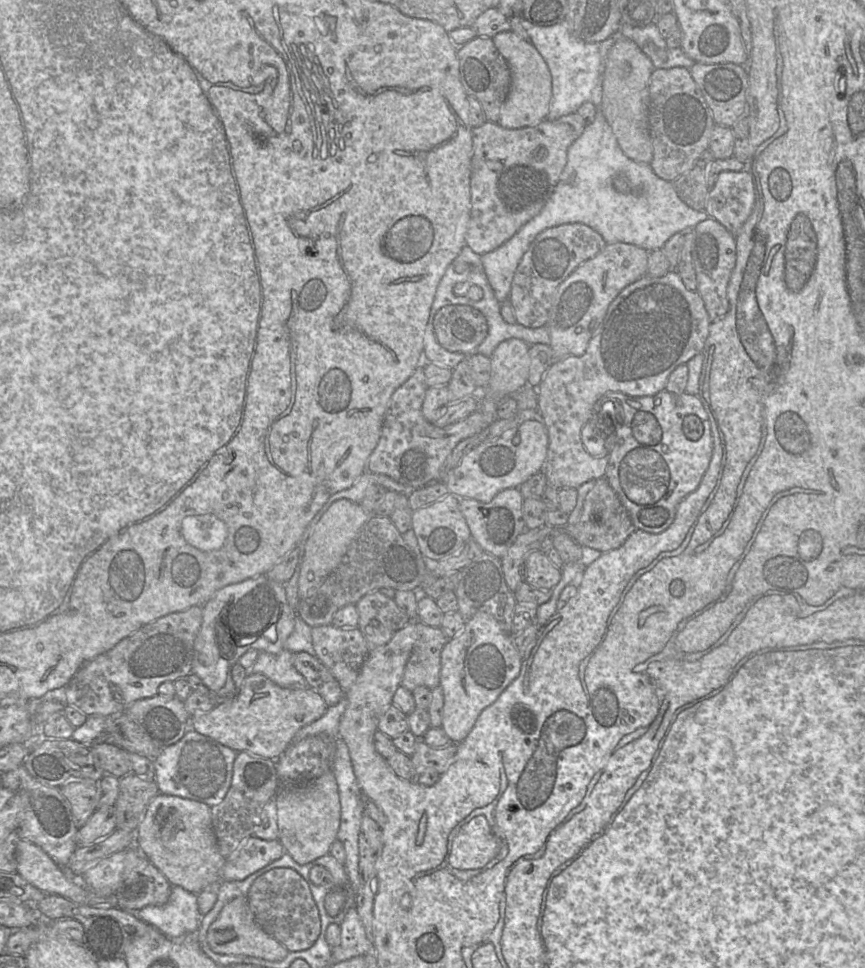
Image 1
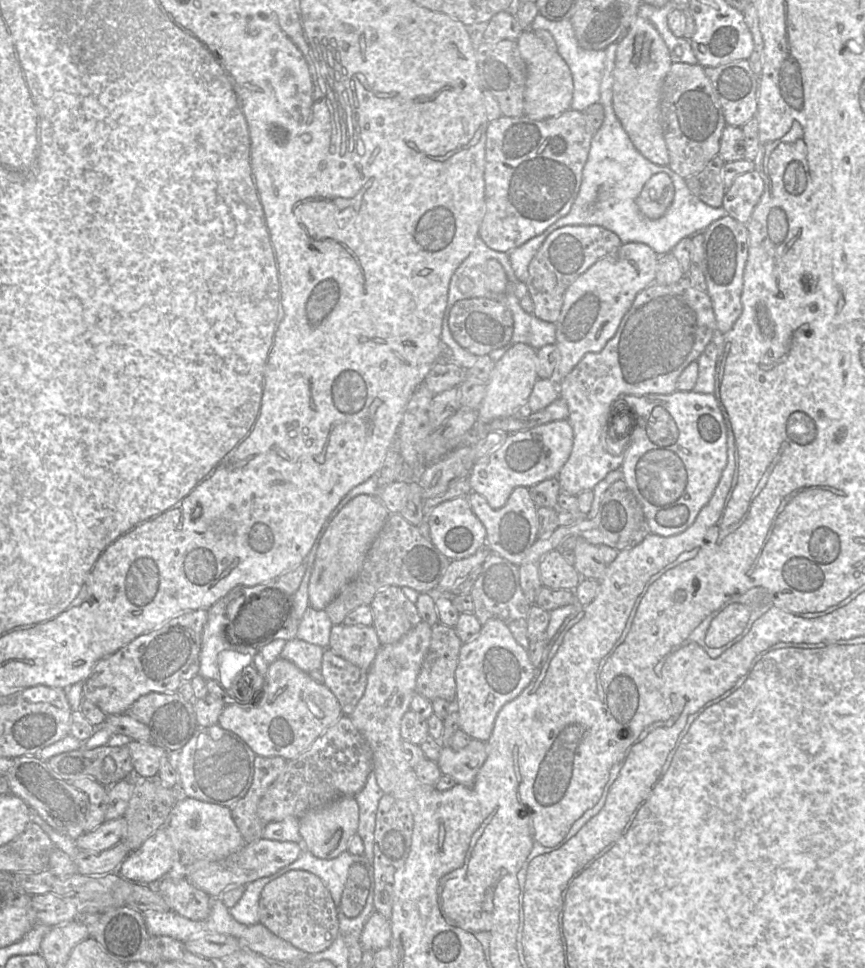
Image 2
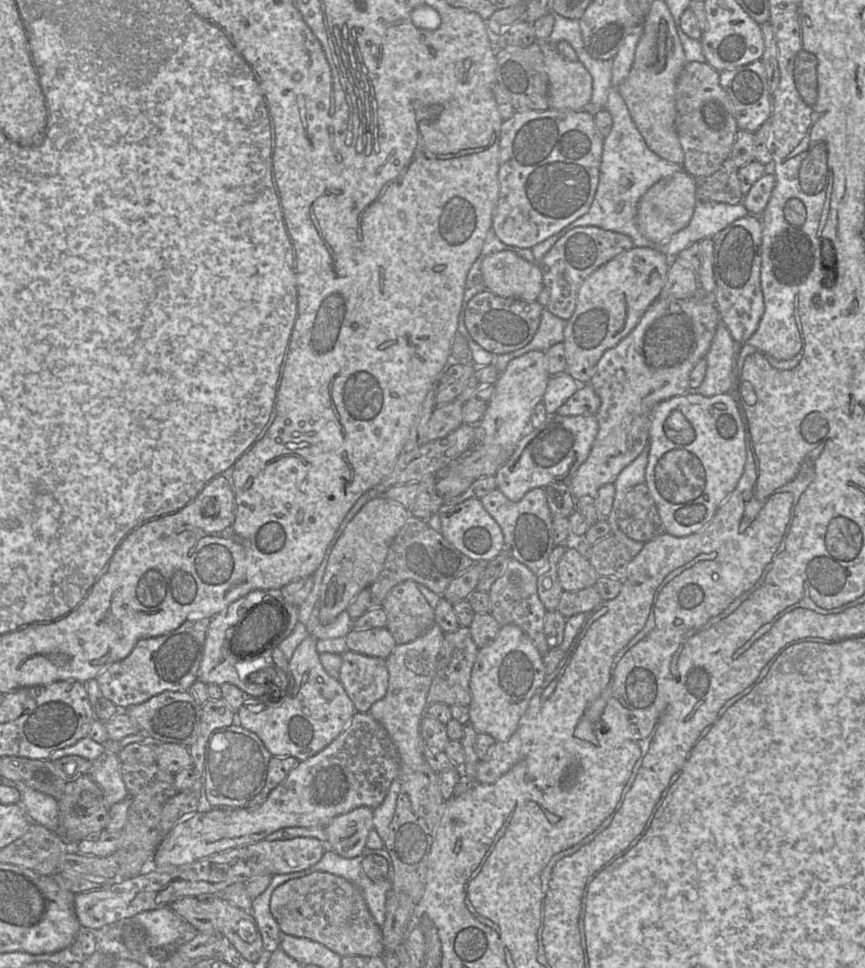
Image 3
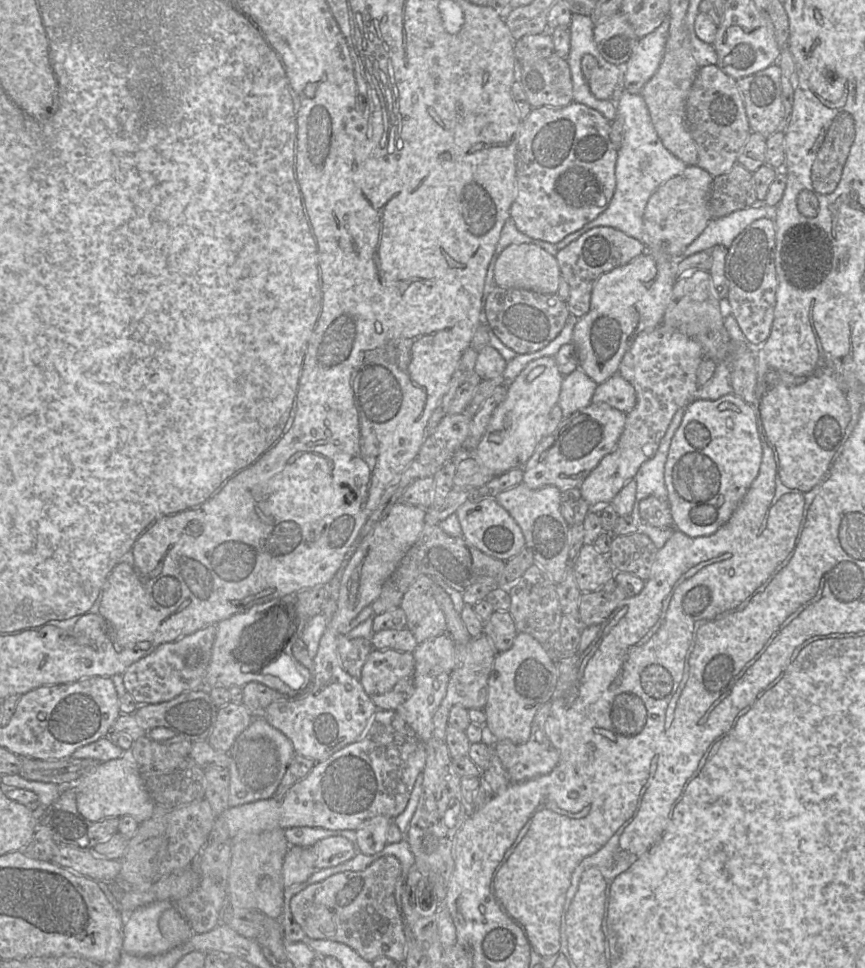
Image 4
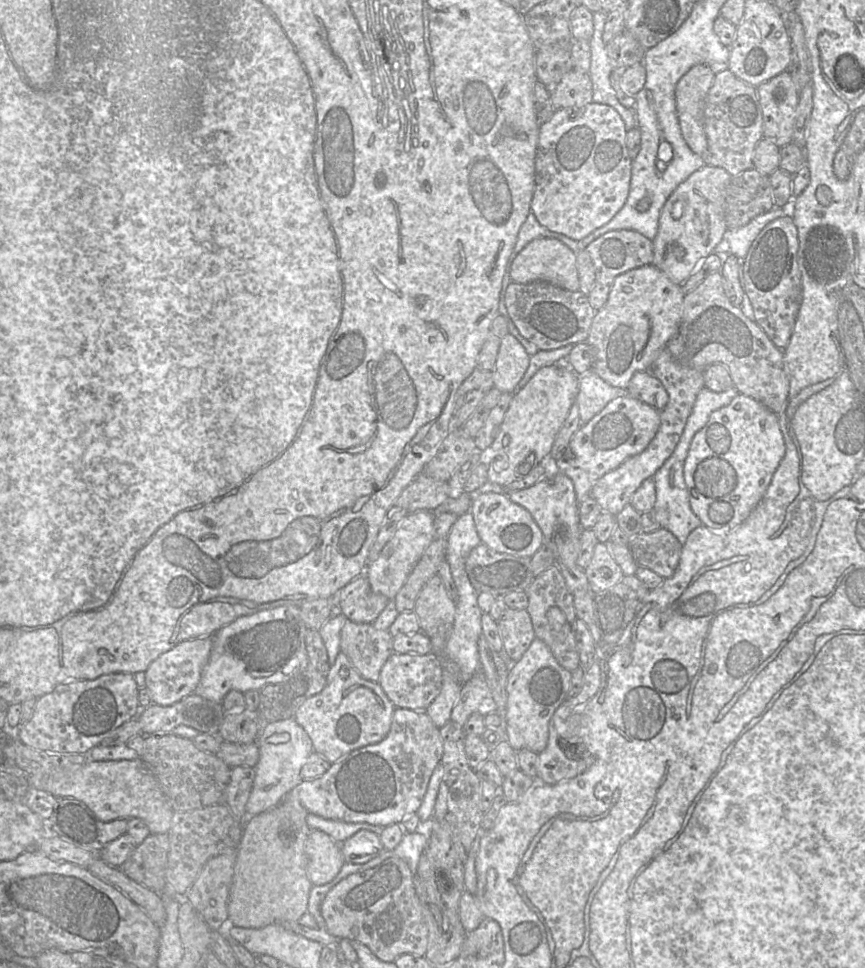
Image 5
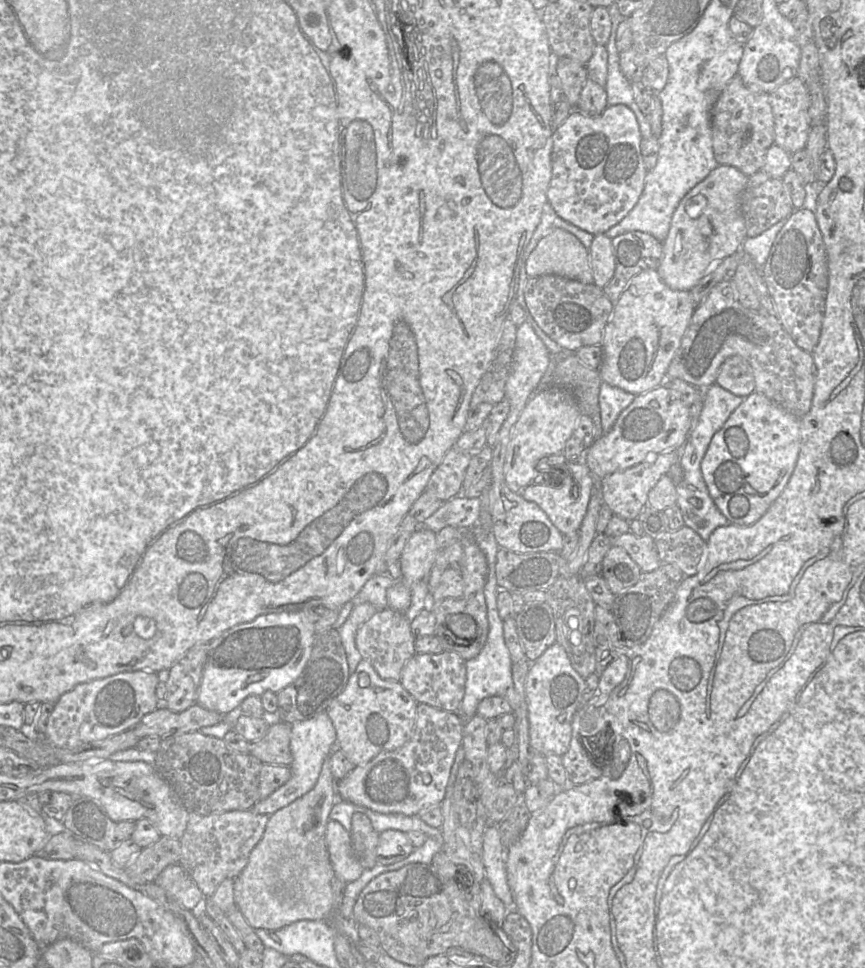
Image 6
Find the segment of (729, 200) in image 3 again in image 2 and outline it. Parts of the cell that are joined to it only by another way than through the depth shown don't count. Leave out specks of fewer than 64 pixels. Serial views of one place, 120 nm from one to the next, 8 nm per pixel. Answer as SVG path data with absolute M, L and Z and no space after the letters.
M719 156L712 158L699 173L686 178L690 192L700 201L713 208L722 208L726 187L723 184L722 168L725 161Z

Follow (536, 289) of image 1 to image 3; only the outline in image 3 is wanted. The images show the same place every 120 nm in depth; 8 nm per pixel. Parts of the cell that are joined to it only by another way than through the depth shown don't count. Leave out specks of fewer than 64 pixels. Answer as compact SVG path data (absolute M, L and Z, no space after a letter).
M596 226L569 230L539 262L544 288L549 291L549 301L545 309L561 319L570 319L576 308L578 291L585 279L600 266L633 247L629 236Z

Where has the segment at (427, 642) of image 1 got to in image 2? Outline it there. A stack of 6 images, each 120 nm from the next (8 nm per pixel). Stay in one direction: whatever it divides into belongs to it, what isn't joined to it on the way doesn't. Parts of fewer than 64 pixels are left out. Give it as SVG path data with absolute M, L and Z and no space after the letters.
M441 623L432 625L429 650L416 680L416 693L428 700L441 698L454 702L455 670L463 642L454 628Z

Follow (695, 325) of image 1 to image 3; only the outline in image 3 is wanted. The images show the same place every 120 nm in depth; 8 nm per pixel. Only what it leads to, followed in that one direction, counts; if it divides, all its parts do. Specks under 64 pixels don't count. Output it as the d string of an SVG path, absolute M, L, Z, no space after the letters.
M699 293L688 299L658 298L646 310L634 329L617 345L604 352L589 382L601 400L595 414L599 425L598 434L589 456L569 482L576 499L590 496L593 504L598 490L606 484L614 483L620 472L648 448L654 408L660 402L690 390L690 373L700 360L705 359L719 323L719 312L712 295Z

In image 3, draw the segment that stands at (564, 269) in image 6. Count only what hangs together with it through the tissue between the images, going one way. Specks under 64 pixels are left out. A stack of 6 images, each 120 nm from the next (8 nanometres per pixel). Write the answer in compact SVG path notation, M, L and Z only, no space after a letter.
M510 250L486 256L482 274L486 289L501 297L533 302L544 288L539 263L528 262Z

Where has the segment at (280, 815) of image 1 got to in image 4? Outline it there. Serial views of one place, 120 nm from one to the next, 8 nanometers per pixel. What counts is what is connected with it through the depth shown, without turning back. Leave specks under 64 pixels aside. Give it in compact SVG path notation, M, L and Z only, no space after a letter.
M375 816L363 822L355 830L354 844L358 854L374 855L383 850L387 843L387 833L391 819Z

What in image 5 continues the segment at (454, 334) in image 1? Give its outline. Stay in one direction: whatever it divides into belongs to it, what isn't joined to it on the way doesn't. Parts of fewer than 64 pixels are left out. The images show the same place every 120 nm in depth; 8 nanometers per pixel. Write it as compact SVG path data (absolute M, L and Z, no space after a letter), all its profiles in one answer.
M545 281L523 284L511 282L505 290L504 303L508 322L511 322L519 334L527 341L533 343L539 350L553 350L567 345L586 342L592 321L598 311L591 306L587 295L583 292L579 290L565 290Z

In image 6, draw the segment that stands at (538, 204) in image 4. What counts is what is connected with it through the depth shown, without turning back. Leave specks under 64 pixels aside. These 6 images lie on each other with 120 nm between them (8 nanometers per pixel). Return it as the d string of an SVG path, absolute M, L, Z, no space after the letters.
M608 105L600 115L587 115L579 111L573 111L568 118L553 132L553 143L551 151L551 181L547 190L547 203L554 212L564 221L586 231L592 235L605 233L608 229L618 224L637 204L645 185L648 168L641 153L640 144L643 136L640 132L634 112L624 105Z

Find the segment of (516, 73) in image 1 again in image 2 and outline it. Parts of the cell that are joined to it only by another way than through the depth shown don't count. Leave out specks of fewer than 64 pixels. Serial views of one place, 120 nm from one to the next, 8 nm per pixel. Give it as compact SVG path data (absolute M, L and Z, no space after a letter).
M524 30L516 43L527 67L523 115L530 119L543 120L570 110L573 79L564 59L557 51L548 49L532 30Z

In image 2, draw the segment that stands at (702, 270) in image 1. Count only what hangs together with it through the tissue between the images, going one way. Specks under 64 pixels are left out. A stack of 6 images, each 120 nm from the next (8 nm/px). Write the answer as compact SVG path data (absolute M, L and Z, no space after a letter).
M730 216L722 217L710 224L703 232L703 272L706 292L709 295L717 323L717 331L726 333L732 329L742 313L741 294L744 269L748 259L749 235L745 224Z

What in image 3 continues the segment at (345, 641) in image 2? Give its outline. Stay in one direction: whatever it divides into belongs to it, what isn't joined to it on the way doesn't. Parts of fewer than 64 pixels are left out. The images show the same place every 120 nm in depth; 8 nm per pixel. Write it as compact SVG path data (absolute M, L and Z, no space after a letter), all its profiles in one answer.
M386 628L351 629L345 639L349 651L383 659L397 646Z

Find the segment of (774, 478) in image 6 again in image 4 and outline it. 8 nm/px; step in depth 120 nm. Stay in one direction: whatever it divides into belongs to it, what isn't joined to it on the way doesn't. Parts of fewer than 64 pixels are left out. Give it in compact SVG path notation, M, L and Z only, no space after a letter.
M732 393L717 400L690 402L685 407L681 423L672 438L664 466L667 501L675 531L689 537L700 537L712 535L725 525L758 476L762 457L757 415L752 405Z

